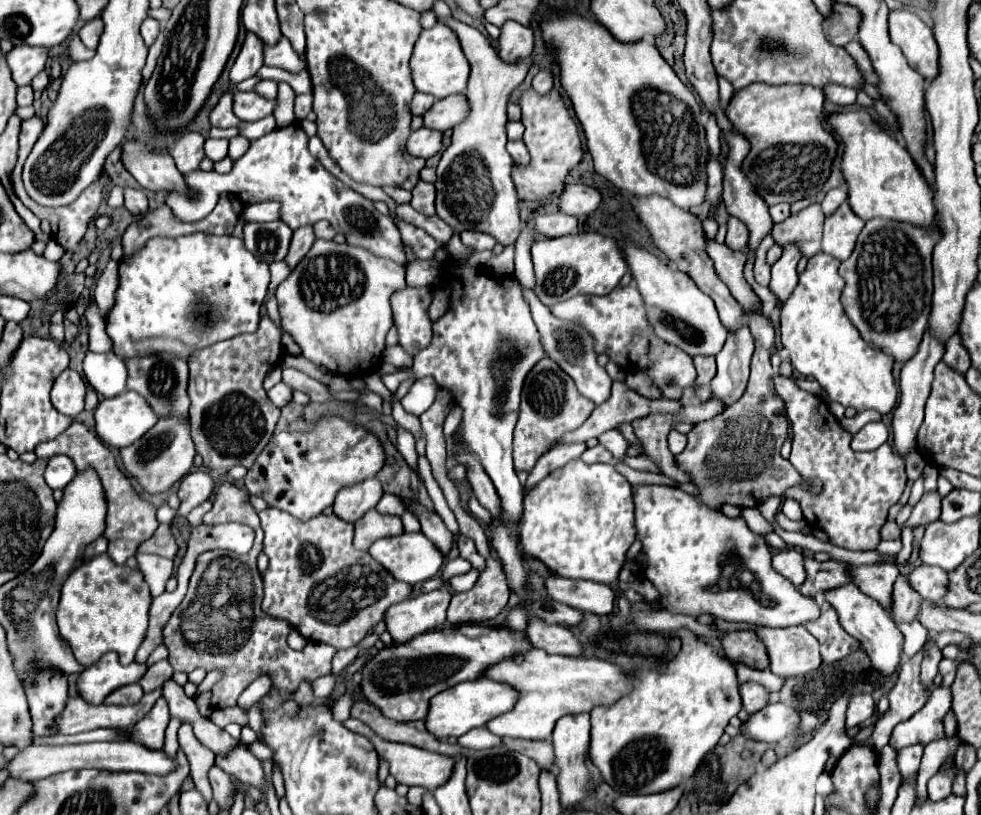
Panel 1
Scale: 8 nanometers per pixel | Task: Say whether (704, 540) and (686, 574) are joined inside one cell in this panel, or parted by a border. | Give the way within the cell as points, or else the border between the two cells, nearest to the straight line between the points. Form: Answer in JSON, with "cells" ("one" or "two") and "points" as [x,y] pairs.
{"cells":"one","points":[[686,565]]}

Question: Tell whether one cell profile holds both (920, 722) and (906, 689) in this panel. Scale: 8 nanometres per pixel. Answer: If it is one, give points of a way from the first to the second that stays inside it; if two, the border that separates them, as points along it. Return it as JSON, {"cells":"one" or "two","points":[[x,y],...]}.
{"cells":"two","points":[[889,744],[893,729],[898,724],[908,721],[917,711],[920,711],[928,701],[930,692]]}

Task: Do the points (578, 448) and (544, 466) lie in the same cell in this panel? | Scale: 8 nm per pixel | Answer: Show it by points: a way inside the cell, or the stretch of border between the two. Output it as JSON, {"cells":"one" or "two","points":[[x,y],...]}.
{"cells":"one","points":[[550,457]]}

